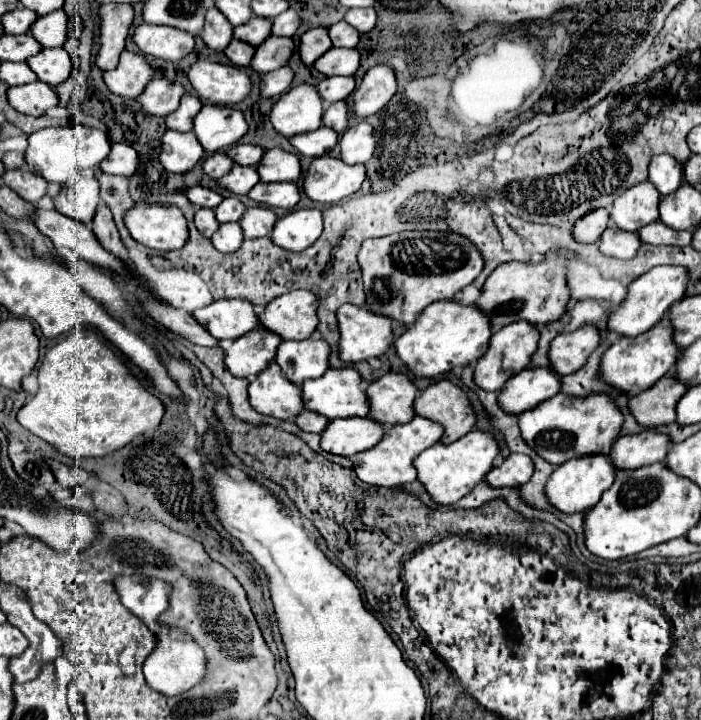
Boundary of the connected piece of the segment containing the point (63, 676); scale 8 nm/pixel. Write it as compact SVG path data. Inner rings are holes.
M59 656L59 658L55 660L55 672L57 672L57 686L67 688L67 684L73 680L75 666L73 666L65 656Z

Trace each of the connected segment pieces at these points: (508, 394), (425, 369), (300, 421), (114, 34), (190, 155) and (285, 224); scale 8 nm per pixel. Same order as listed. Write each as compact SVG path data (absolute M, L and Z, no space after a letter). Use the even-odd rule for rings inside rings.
M547 368L523 370L511 376L497 396L497 404L503 412L519 416L533 410L545 398L559 394L559 376Z
M455 300L427 306L417 320L395 340L395 354L403 366L417 378L437 378L455 366L475 364L485 352L491 338L487 316L477 306L461 306Z
M303 410L301 414L295 416L293 420L303 432L315 432L315 434L321 434L323 426L327 426L327 418L323 418L321 414L315 414L311 410Z
M103 4L99 14L99 38L101 48L97 52L97 66L101 70L111 70L117 66L119 54L125 48L125 38L133 22L131 4Z
M167 130L161 136L159 162L167 172L183 174L189 172L205 156L203 146L199 146L193 132Z
M295 210L277 220L271 242L287 252L301 252L321 236L321 230L321 210Z

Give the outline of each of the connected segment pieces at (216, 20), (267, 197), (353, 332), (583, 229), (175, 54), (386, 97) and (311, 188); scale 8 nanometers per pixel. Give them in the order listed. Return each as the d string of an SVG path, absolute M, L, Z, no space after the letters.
M215 8L207 10L201 38L209 50L223 52L229 46L229 42L233 40L231 30L233 30L233 26L227 20L223 20L223 14L219 14L219 10L215 10Z
M275 182L275 184L255 184L247 194L253 202L267 208L285 208L291 210L299 202L299 188L293 182Z
M343 304L337 310L339 322L339 358L343 362L361 362L381 356L393 342L391 318L371 314L365 306Z
M607 208L593 210L575 222L573 238L583 244L593 244L599 240L599 236L607 228L607 224L609 224L609 210Z
M139 24L133 30L133 42L141 50L141 54L171 62L177 62L187 54L191 54L195 46L191 34L175 30L171 26L151 26L151 24Z
M373 66L351 94L351 112L357 118L367 118L379 112L397 92L397 80L389 66Z
M321 156L311 160L303 182L303 192L309 200L321 204L335 204L361 188L365 180L365 166L347 166L339 158Z

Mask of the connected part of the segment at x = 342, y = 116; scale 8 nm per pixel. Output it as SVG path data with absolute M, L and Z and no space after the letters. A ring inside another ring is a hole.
M343 100L327 106L327 110L323 112L323 126L335 132L343 132L347 128L347 104Z

